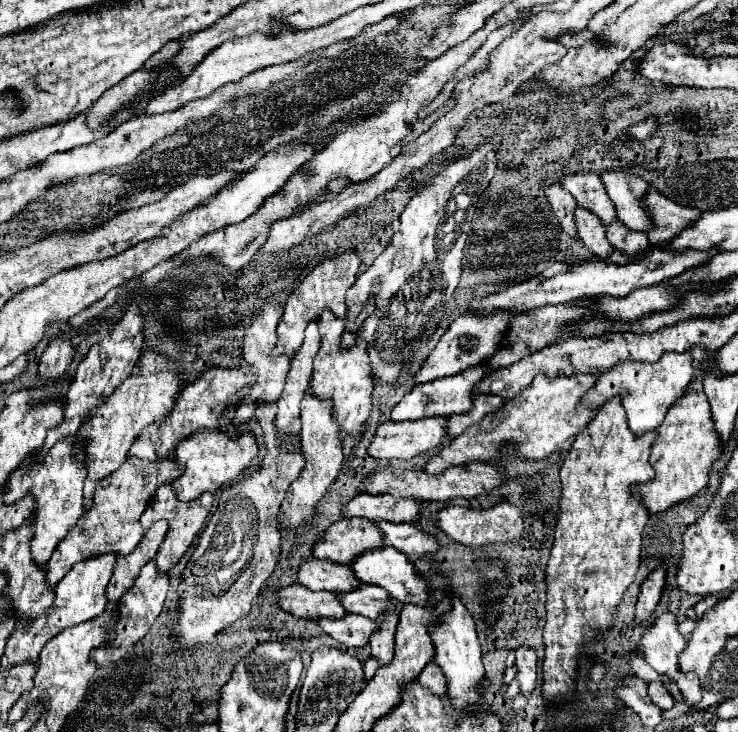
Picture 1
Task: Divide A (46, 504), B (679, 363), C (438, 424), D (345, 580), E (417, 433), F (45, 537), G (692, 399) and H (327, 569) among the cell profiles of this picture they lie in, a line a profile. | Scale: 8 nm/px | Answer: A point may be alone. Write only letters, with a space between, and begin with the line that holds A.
A F
B
C E
D H
G

